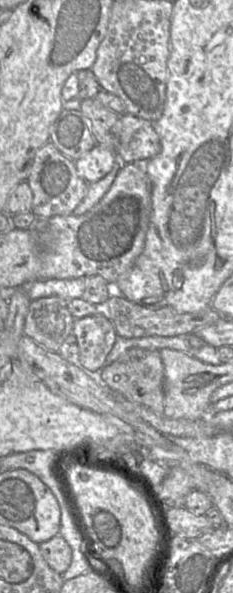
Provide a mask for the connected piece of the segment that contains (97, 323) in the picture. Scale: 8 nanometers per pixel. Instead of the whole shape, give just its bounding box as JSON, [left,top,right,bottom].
[72,313,117,373]

